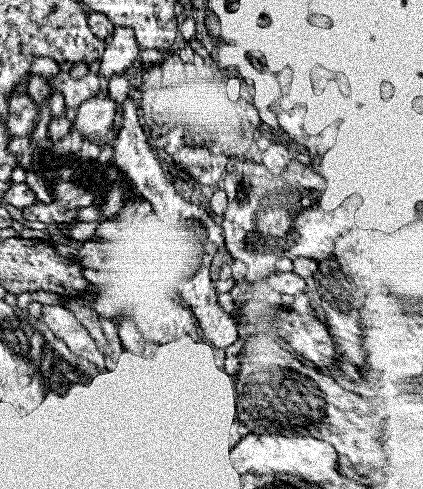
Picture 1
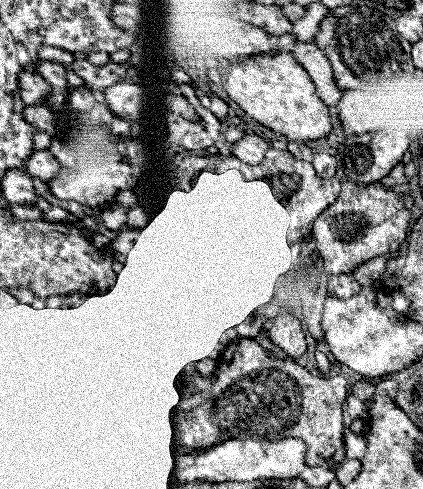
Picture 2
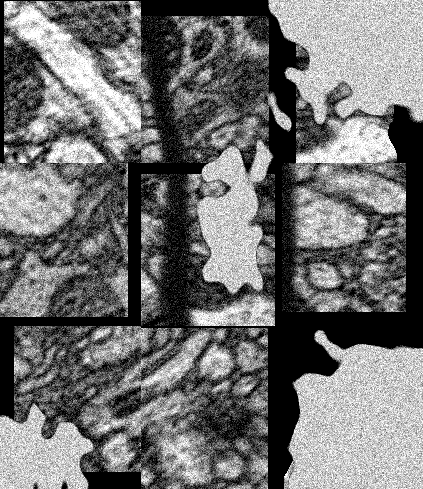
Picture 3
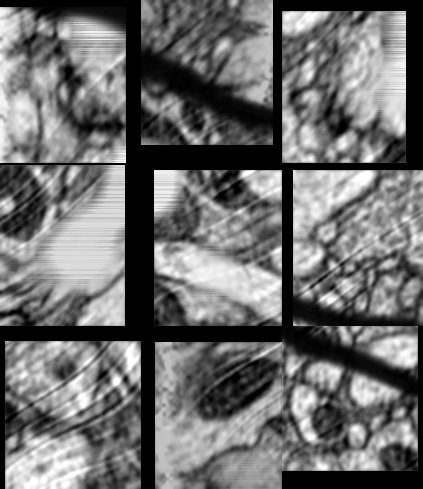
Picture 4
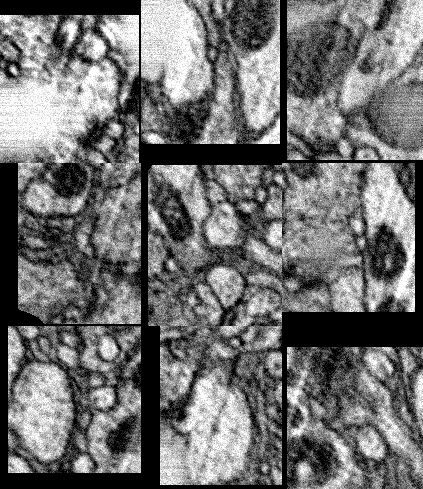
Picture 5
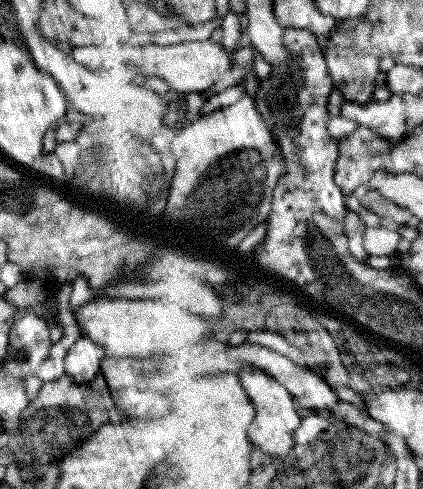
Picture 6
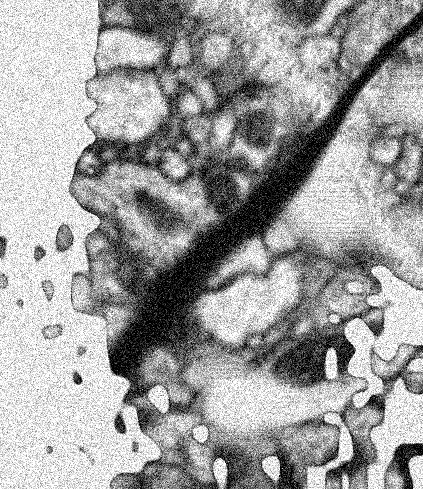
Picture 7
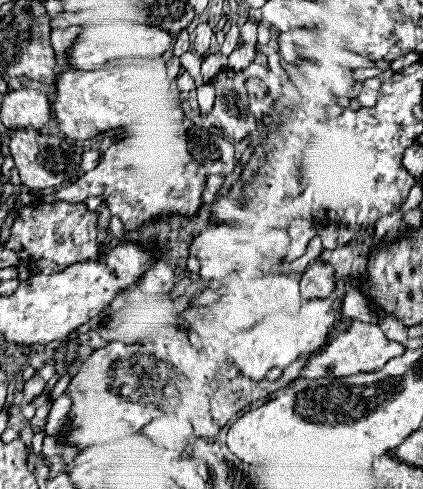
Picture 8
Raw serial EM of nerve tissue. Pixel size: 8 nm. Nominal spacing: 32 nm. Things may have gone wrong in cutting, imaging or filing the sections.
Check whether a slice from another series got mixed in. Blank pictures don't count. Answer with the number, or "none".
6

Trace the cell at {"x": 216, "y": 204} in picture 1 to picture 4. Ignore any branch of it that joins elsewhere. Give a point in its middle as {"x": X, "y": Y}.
{"x": 214, "y": 140}

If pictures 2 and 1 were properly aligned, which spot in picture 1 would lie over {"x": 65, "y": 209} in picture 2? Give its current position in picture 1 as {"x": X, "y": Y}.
{"x": 34, "y": 229}

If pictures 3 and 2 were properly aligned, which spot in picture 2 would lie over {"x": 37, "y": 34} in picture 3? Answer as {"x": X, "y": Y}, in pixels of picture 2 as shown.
{"x": 271, "y": 461}

